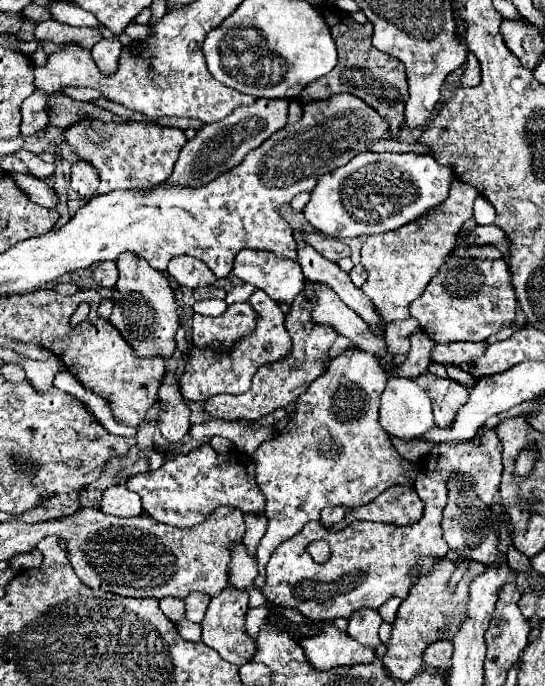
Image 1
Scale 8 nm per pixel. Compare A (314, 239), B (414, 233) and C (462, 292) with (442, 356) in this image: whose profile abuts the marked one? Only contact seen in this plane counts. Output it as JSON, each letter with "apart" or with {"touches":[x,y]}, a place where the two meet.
{"A":"apart","B":"apart","C":{"touches":[459,341]}}

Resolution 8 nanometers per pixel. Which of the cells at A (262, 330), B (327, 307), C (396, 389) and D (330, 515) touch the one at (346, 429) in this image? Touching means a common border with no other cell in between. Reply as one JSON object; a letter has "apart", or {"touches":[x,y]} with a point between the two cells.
{"A":"apart","B":{"touches":[372,354]},"C":{"touches":[379,408]},"D":{"touches":[333,507]}}

